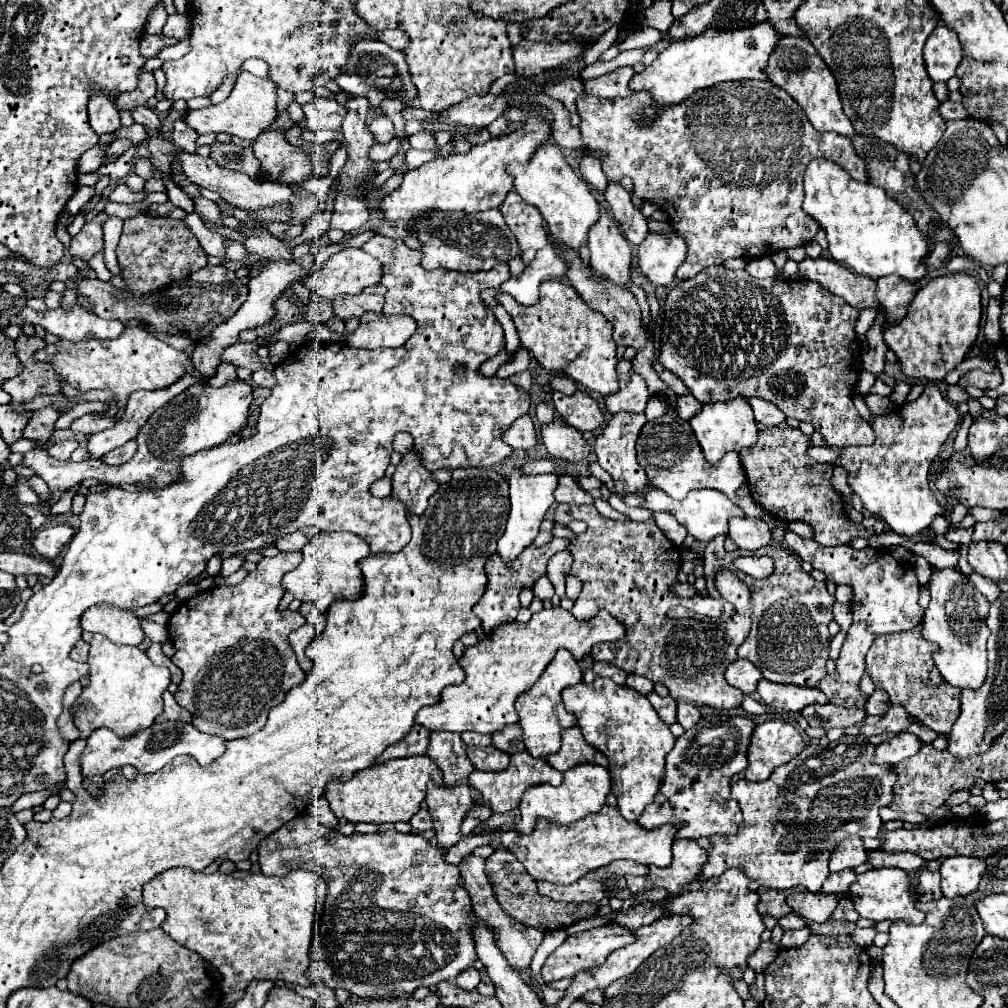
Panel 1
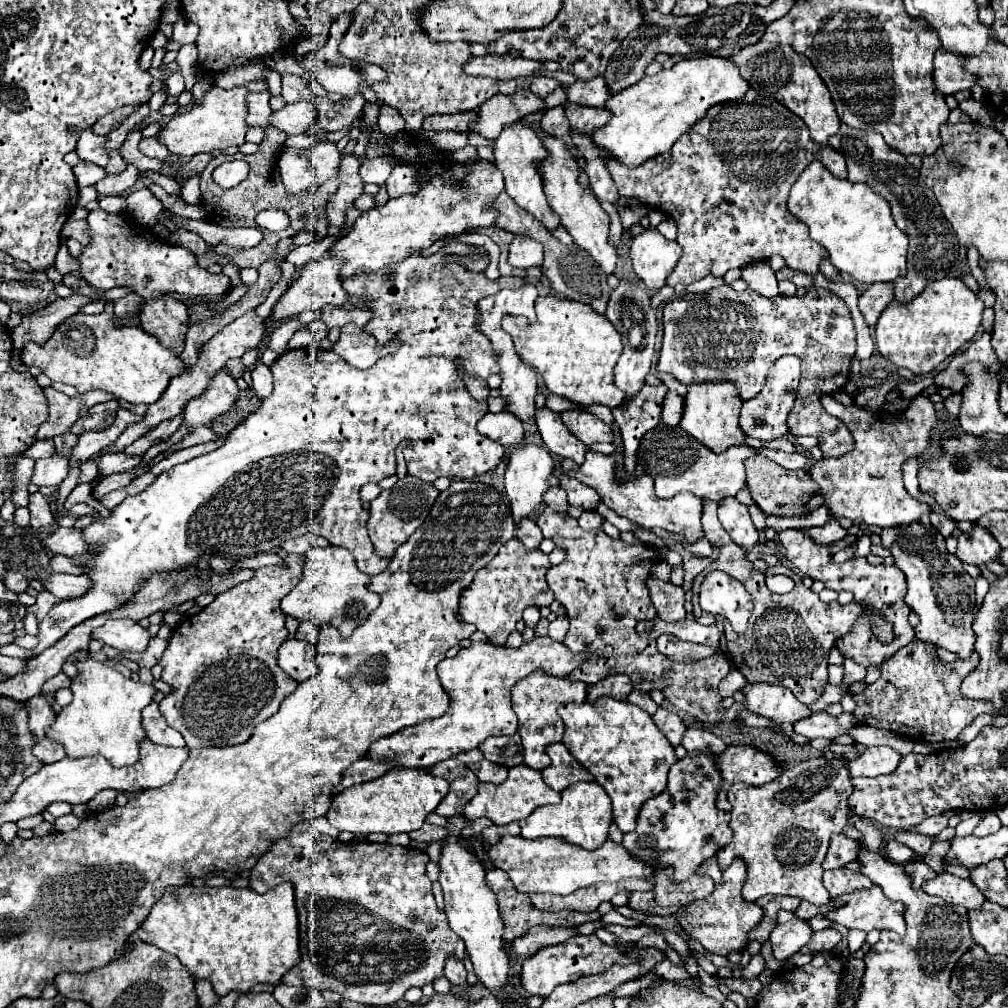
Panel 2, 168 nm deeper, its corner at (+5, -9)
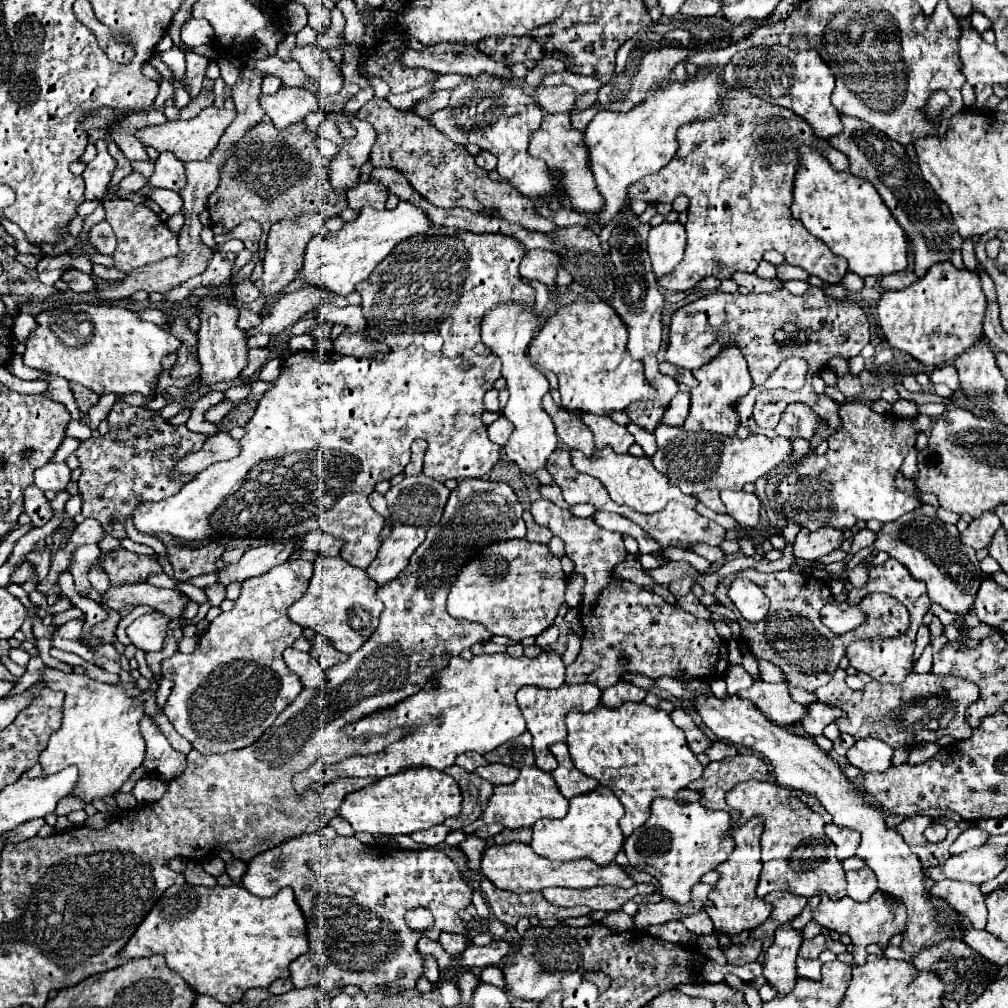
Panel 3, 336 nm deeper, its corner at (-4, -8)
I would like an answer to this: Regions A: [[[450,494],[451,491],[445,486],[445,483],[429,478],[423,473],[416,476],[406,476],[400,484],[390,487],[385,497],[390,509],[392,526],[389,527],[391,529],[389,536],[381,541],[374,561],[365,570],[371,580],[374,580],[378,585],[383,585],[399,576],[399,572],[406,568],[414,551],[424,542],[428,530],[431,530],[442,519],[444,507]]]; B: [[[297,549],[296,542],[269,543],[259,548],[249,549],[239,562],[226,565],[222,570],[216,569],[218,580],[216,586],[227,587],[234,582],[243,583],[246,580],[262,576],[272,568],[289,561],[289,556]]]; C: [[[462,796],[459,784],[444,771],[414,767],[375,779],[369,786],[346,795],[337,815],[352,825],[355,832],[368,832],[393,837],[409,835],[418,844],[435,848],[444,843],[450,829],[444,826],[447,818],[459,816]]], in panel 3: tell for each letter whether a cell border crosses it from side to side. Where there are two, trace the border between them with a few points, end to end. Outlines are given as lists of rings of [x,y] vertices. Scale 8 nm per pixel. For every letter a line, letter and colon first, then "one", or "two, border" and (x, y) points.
A: one
B: one
C: two, border (442, 824), (438, 823), (424, 830), (416, 830), (409, 835)

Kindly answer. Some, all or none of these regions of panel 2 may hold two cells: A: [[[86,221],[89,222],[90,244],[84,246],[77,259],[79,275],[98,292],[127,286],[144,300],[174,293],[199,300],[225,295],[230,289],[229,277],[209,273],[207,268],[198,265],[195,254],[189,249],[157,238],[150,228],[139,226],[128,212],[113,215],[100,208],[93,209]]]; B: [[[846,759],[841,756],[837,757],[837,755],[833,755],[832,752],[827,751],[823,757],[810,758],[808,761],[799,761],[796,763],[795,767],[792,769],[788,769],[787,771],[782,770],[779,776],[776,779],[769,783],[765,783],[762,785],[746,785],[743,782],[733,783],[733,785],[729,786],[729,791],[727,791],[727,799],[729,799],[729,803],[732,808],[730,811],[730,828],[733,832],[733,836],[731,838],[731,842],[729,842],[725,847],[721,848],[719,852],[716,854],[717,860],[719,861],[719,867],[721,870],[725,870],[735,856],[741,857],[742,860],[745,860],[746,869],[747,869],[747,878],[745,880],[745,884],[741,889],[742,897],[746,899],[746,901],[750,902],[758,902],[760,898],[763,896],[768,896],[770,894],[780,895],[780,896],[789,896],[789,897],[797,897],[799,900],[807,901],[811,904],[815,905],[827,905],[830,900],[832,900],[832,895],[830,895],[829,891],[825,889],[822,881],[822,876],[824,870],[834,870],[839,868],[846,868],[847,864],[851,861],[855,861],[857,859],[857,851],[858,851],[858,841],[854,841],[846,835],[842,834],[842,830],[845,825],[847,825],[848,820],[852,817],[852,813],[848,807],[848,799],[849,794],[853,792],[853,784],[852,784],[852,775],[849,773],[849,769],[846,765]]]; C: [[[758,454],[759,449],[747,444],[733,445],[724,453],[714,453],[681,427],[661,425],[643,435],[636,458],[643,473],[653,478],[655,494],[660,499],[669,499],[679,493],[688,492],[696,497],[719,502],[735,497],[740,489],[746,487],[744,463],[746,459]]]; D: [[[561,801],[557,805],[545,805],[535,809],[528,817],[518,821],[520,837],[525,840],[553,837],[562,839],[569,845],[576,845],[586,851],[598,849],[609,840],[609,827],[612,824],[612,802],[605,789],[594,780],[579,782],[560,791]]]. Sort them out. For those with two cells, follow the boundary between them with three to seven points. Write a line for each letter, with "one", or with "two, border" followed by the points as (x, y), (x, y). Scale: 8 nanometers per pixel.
A: one
B: two, border (841, 833), (836, 832), (829, 839), (821, 864), (823, 870)
C: one
D: one

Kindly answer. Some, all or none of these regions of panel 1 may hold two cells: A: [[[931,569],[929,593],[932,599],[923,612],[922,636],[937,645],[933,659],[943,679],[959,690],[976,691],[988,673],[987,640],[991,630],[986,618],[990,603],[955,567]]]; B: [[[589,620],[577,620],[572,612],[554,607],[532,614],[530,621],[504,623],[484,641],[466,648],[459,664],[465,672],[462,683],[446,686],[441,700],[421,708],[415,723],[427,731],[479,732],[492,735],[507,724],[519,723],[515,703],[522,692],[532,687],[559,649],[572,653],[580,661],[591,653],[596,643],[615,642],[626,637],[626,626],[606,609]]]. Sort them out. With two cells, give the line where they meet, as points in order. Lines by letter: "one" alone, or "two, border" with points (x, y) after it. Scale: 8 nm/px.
A: one
B: one

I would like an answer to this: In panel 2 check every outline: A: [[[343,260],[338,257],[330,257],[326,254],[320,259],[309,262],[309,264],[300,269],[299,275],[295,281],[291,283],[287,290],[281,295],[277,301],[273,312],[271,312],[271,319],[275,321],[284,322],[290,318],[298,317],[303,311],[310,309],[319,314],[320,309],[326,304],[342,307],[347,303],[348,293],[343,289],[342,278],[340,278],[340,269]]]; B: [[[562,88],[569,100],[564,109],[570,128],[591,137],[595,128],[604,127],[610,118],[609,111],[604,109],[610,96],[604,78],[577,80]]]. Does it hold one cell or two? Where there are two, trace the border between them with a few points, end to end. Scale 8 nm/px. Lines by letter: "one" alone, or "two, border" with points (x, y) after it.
A: one
B: two, border (569, 102), (586, 104), (603, 107)

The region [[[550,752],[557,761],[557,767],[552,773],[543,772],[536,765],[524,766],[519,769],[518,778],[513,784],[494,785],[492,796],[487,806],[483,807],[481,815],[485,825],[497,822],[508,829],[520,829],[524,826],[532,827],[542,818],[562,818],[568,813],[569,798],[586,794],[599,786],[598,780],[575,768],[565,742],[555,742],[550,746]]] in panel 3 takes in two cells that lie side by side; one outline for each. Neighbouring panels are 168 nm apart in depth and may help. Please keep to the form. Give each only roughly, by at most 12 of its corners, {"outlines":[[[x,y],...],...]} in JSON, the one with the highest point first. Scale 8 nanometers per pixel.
{"outlines":[[[565,742],[550,752],[557,761],[552,776],[566,799],[586,794],[598,780],[575,768]],[[519,769],[494,785],[485,825],[532,827],[569,809],[552,773]]]}

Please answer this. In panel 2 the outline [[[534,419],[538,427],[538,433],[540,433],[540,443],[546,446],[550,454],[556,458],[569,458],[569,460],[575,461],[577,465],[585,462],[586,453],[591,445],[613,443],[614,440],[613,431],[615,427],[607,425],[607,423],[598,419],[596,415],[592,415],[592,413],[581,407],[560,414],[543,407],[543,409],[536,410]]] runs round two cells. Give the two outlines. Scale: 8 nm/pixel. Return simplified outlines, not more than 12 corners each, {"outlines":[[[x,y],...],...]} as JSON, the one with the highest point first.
{"outlines":[[[543,407],[534,419],[552,456],[585,462],[588,447],[559,413]],[[586,409],[560,415],[586,447],[613,443],[615,427]]]}

